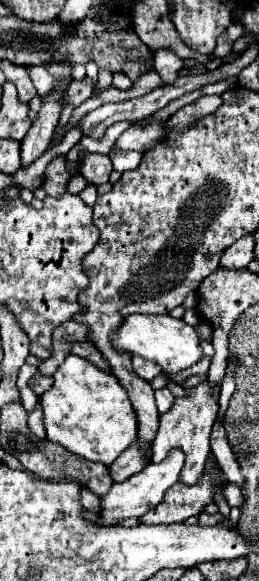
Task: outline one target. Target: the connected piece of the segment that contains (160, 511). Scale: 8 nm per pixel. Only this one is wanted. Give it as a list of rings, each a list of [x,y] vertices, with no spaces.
[[[213,455],[207,457],[205,469],[201,473],[201,481],[197,485],[185,485],[175,483],[163,497],[163,501],[145,513],[141,517],[141,523],[145,525],[157,525],[157,523],[181,523],[187,517],[203,513],[203,509],[213,503],[213,493],[217,487],[223,485],[221,471],[215,465]]]

